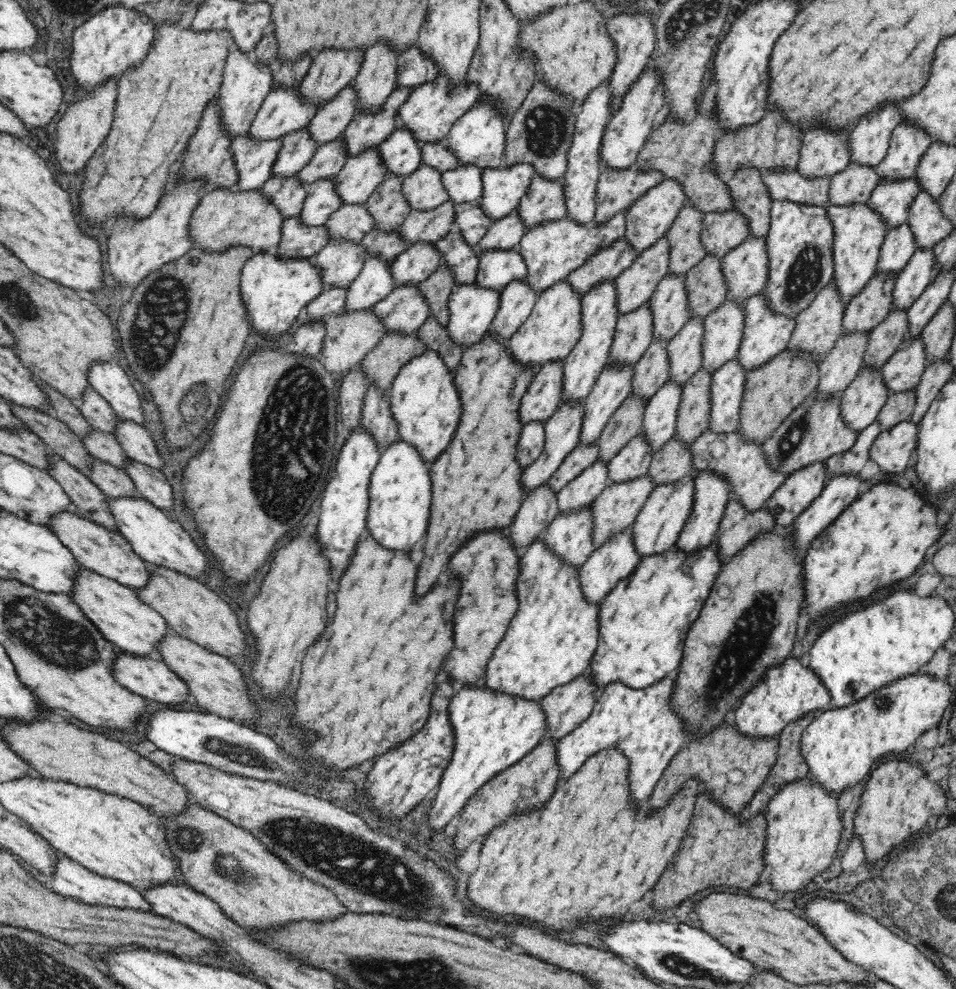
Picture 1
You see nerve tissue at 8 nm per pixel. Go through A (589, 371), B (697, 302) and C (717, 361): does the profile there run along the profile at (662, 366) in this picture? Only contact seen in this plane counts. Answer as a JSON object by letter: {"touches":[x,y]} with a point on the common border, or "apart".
{"A":"apart","B":"apart","C":"apart"}

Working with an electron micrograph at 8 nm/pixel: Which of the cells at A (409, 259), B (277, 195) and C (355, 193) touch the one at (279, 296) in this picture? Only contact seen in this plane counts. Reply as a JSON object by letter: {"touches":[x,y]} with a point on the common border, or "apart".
{"A":"apart","B":"apart","C":"apart"}

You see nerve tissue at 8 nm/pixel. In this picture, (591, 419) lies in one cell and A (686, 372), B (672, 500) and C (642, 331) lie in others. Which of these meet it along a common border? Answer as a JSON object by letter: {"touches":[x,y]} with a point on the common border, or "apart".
{"A":"apart","B":"apart","C":{"touches":[618,370]}}

